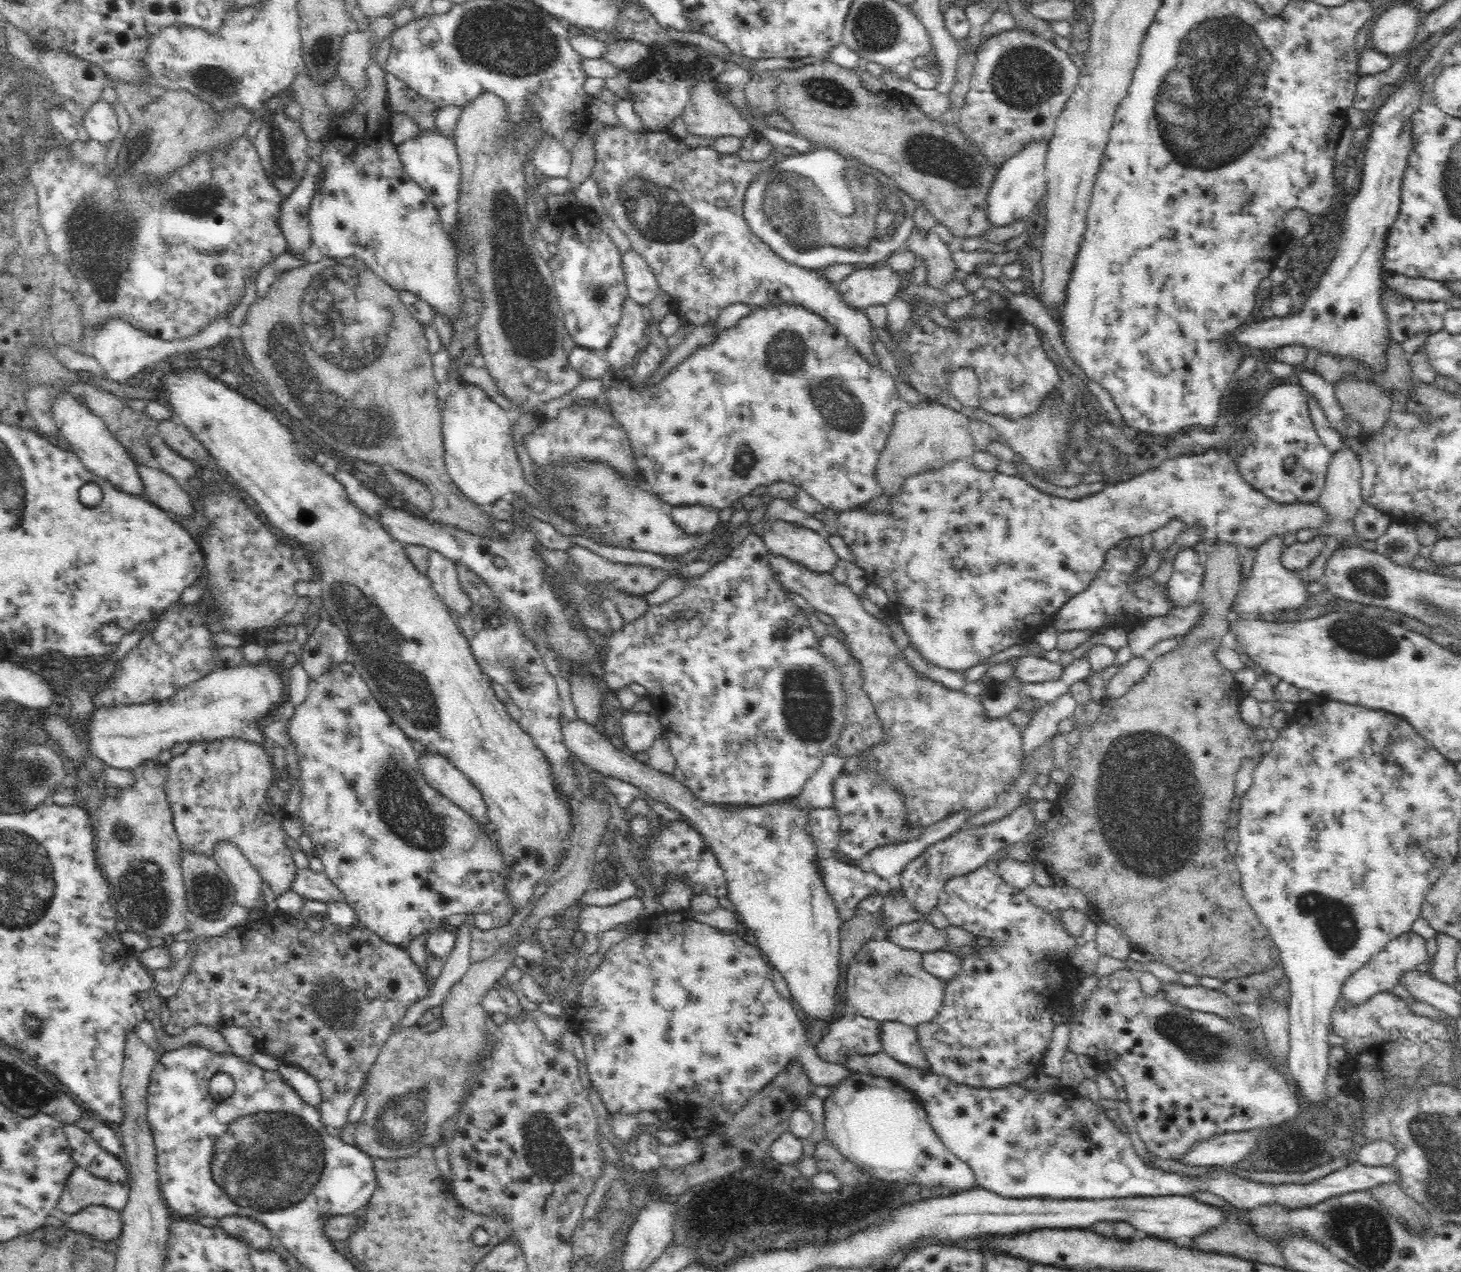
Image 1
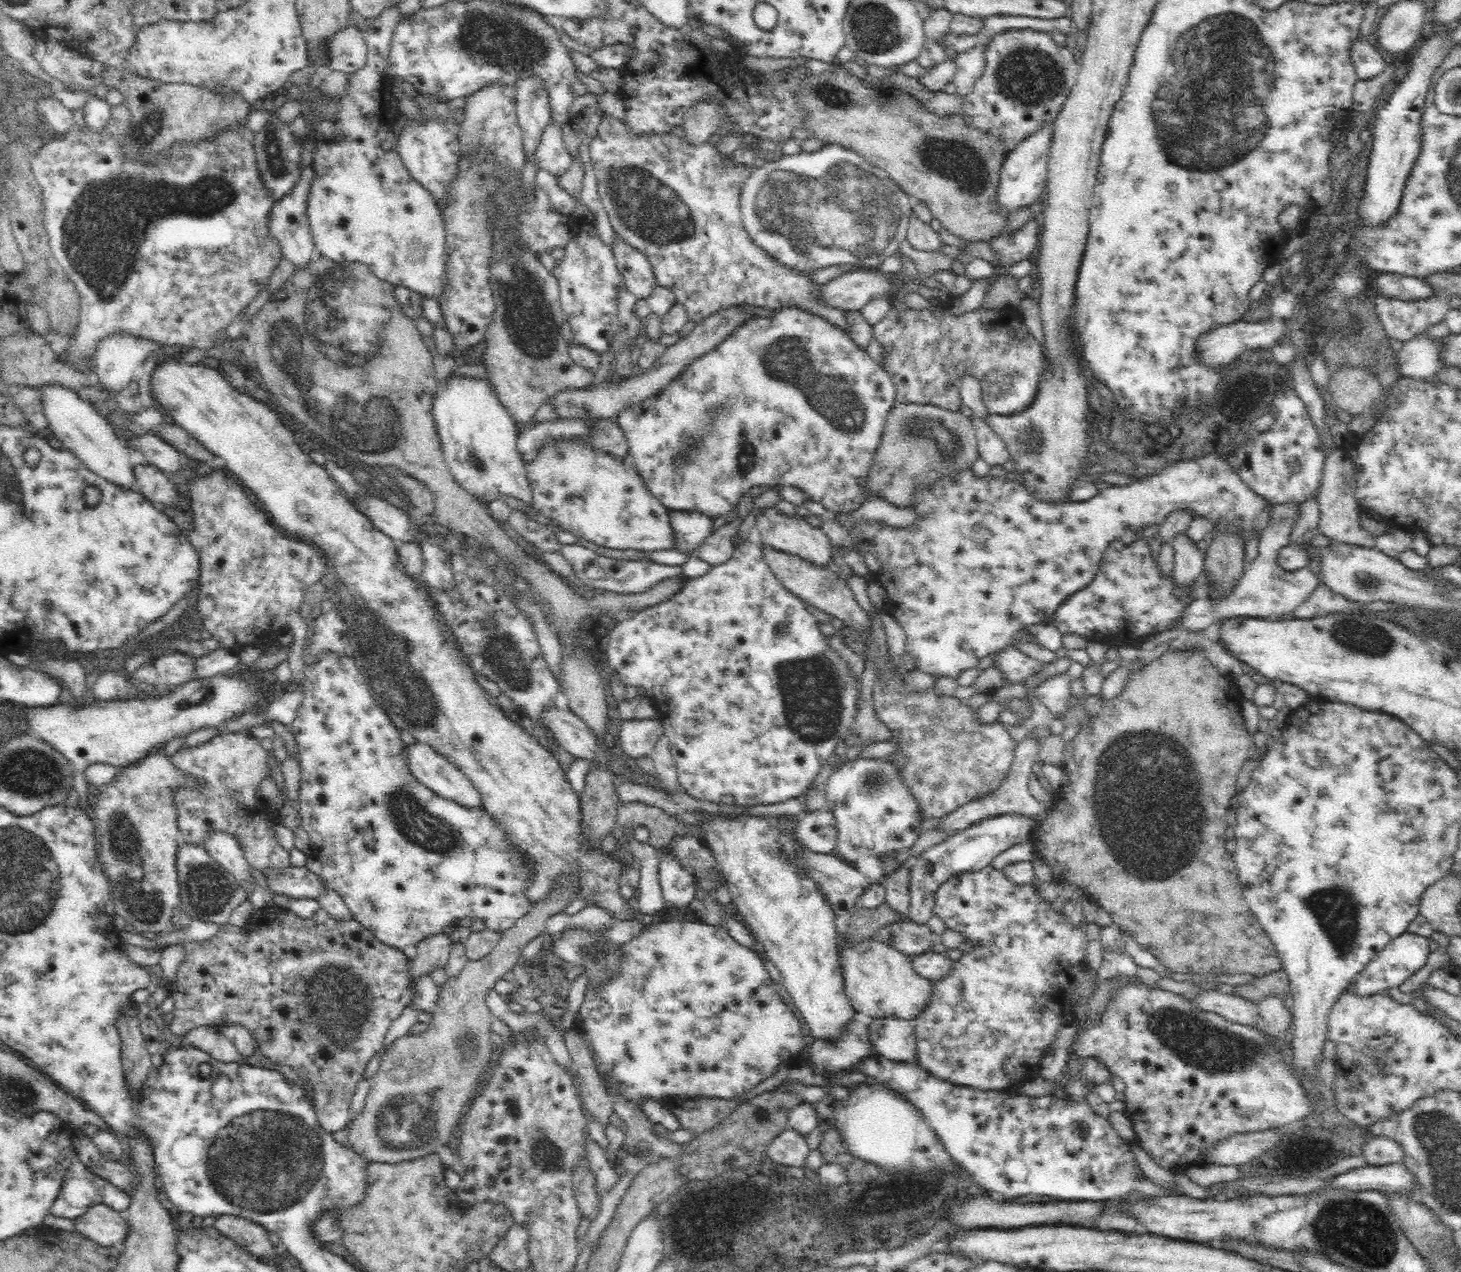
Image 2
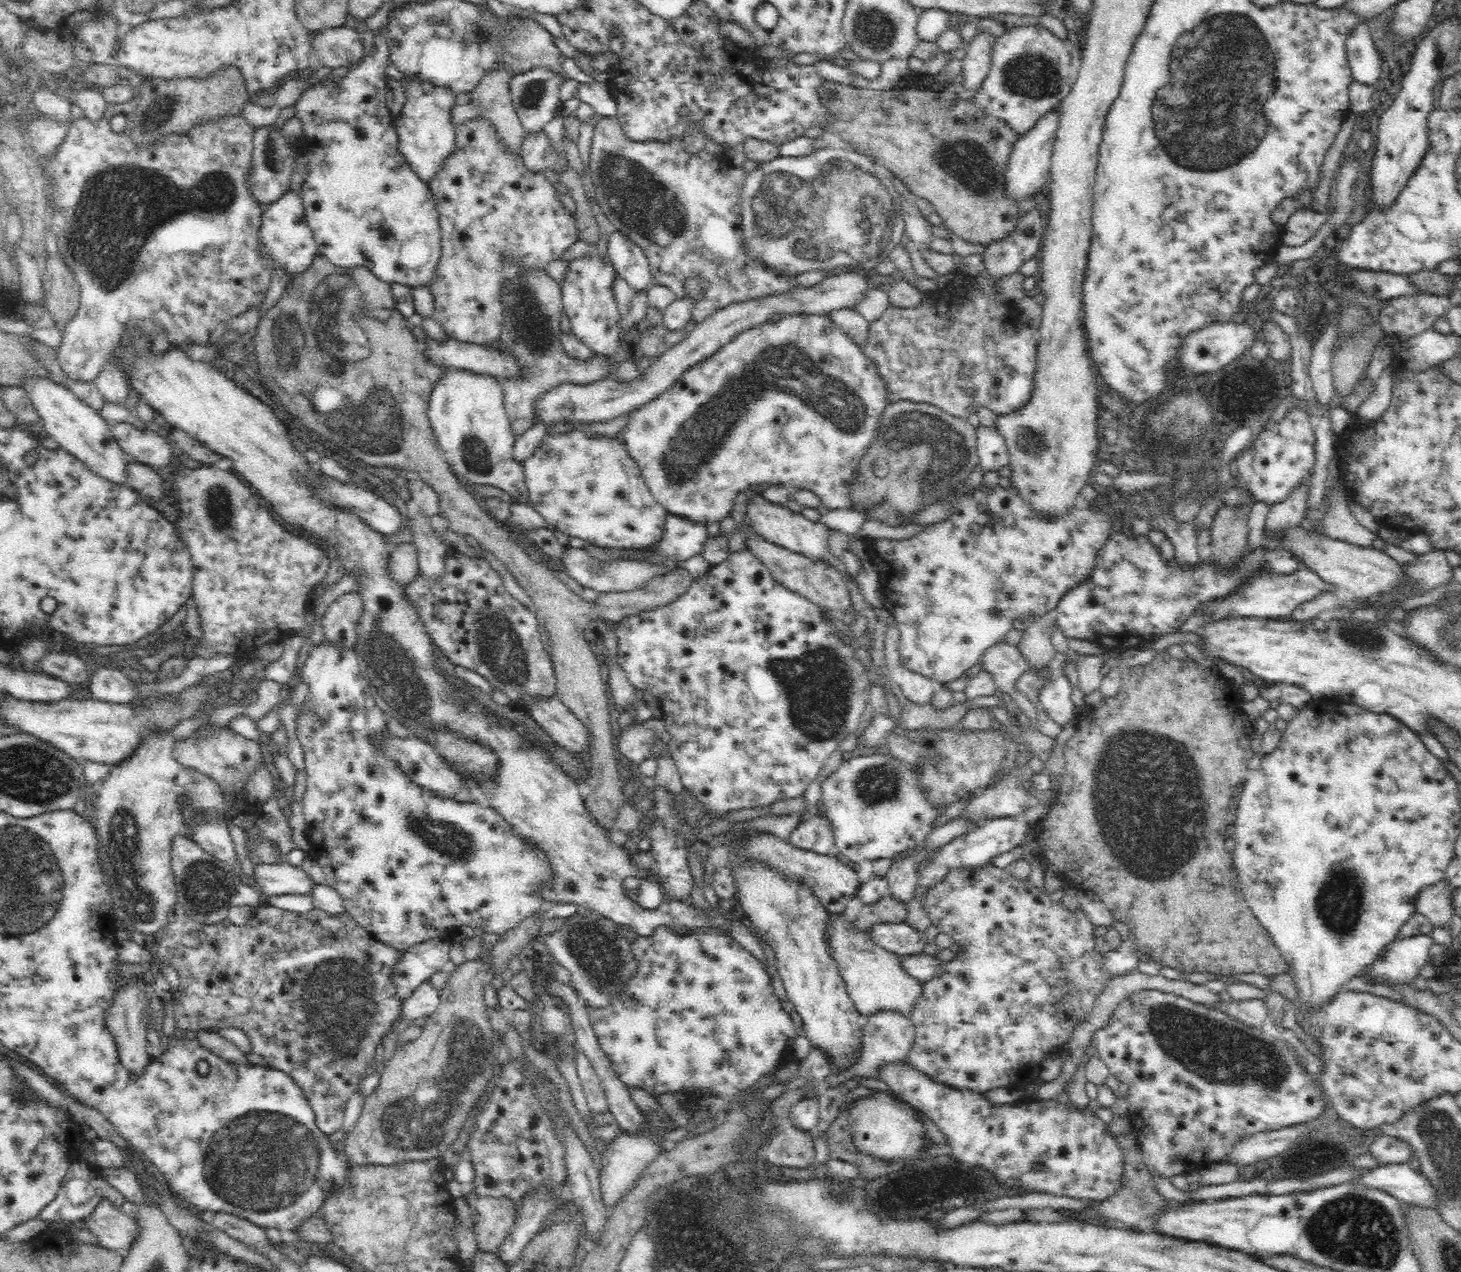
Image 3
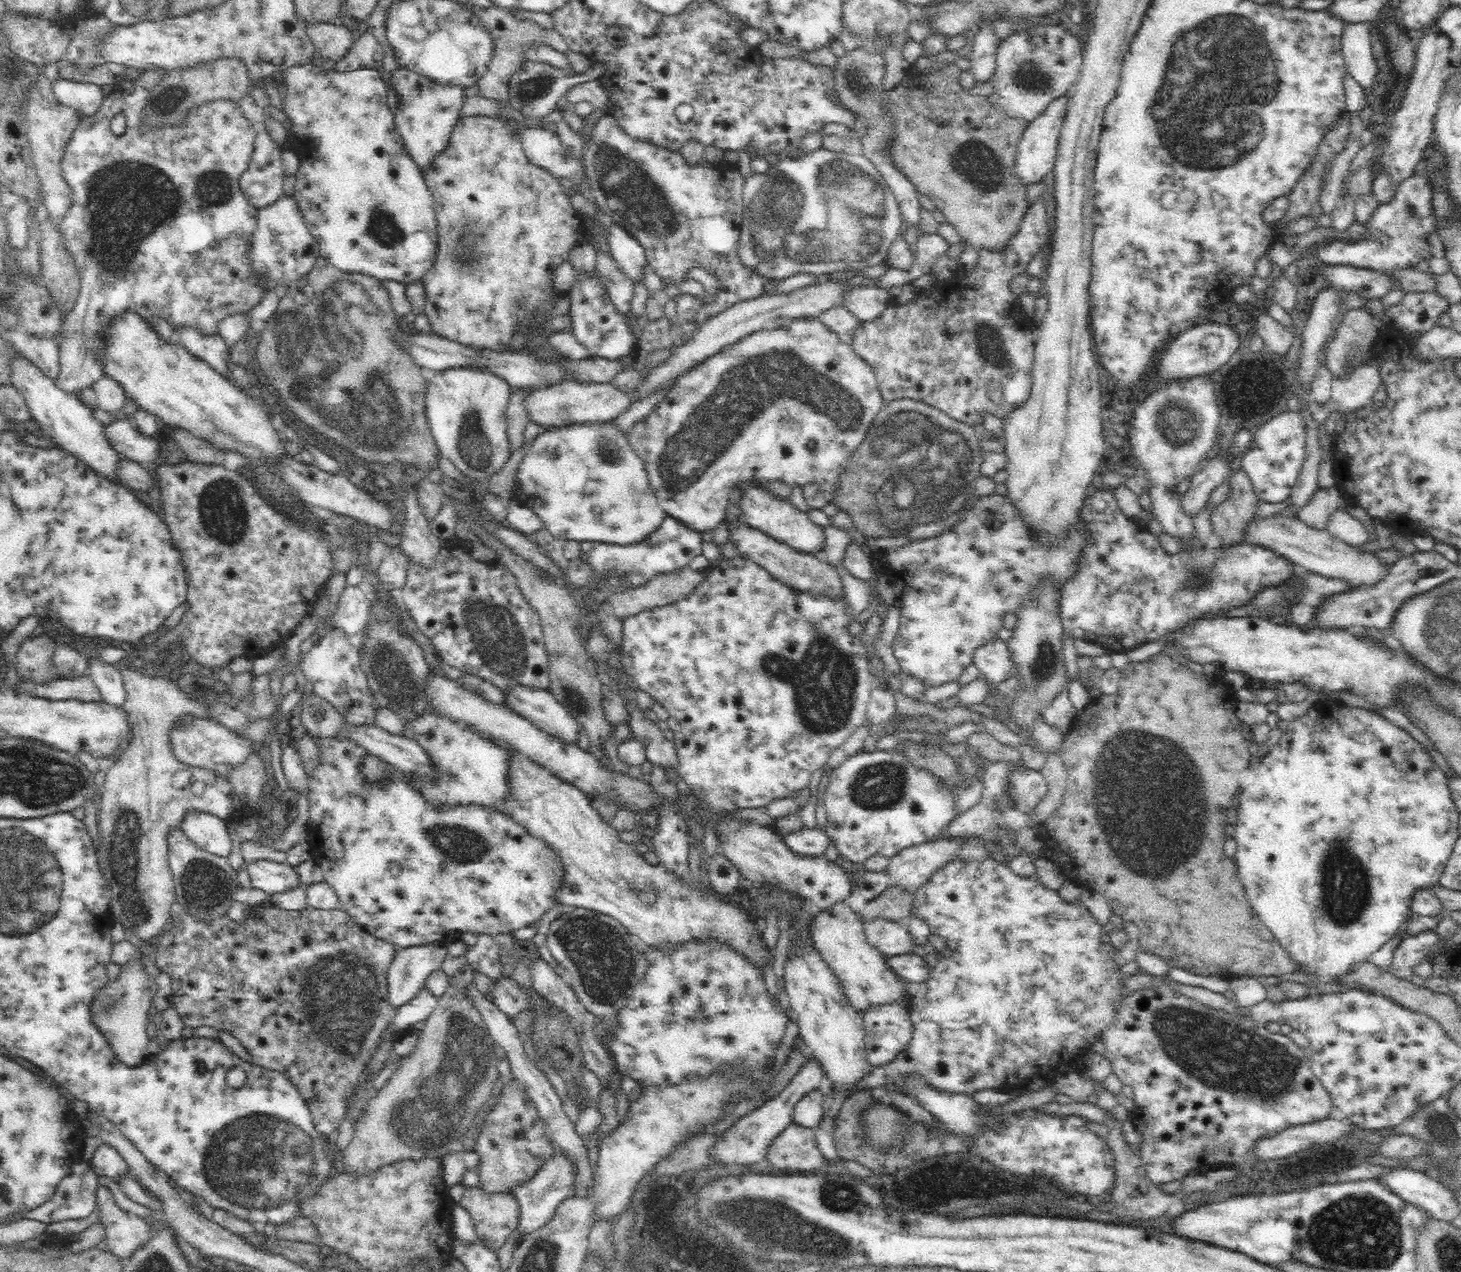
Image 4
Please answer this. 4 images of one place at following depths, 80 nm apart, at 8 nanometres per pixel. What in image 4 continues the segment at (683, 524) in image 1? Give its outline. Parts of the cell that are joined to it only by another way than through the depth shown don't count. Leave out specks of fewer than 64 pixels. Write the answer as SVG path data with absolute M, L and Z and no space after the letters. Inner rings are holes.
M665 515L664 520L654 528L650 534L646 534L642 540L630 544L612 544L610 542L598 542L597 540L584 541L580 543L580 560L590 568L590 576L582 588L582 595L578 596L580 607L584 616L598 614L598 608L594 604L600 602L601 608L608 607L609 598L622 591L645 587L655 576L676 572L688 566L696 556L703 554L701 534L686 528L678 520Z

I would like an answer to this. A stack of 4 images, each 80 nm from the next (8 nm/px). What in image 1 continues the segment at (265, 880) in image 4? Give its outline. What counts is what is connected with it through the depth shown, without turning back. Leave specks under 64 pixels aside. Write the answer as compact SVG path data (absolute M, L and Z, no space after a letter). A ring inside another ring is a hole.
M309 868L294 870L294 874L287 881L288 891L303 900L316 900L326 903L331 899L341 898L334 883L328 880L323 872L317 873Z

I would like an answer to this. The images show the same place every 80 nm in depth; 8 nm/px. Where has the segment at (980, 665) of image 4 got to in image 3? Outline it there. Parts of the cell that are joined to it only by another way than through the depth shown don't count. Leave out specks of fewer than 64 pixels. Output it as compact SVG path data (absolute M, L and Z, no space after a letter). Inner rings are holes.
M1005 640L988 646L980 654L978 663L981 664L982 670L990 675L990 679L1001 693L1010 693L1017 678L1027 670L1022 655L1018 655L1014 645L1010 645Z

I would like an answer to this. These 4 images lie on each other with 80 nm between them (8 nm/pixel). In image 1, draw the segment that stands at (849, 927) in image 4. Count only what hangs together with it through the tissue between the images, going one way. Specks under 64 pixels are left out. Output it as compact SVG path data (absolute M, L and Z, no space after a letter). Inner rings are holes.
M880 936L864 944L859 952L853 955L844 978L846 979L845 1004L854 1012L860 1013L867 1019L875 1020L877 1023L882 1020L900 1020L915 1028L922 1020L930 1020L934 1016L939 1001L942 1000L942 982L922 971L921 954L911 952L911 950L902 950Z

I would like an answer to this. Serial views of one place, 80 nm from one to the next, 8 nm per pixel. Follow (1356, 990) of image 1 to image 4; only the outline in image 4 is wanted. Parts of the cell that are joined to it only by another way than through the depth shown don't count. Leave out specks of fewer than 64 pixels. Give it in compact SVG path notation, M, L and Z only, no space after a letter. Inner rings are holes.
M1425 929L1416 936L1404 937L1394 953L1393 967L1390 971L1406 978L1412 973L1413 967L1424 961L1425 955L1433 952L1434 946L1440 940L1436 929Z

